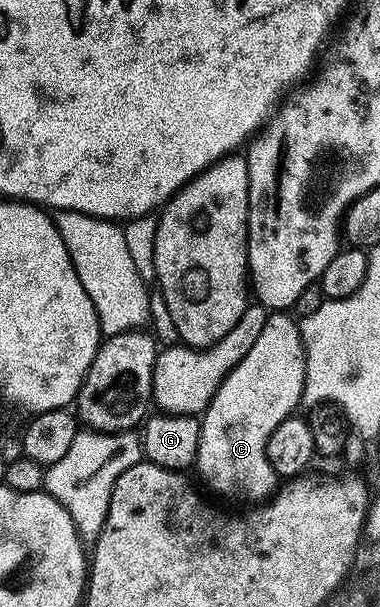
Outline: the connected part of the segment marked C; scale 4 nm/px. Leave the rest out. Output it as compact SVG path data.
M287 313L268 314L261 333L257 333L257 341L253 341L253 349L249 349L249 353L245 353L245 357L241 357L241 361L233 370L226 372L226 374L222 376L223 384L217 389L214 388L211 403L208 404L206 410L203 411L201 415L201 441L199 442L197 457L195 458L193 467L194 470L199 470L200 477L219 495L232 495L235 499L255 499L251 501L263 501L276 490L277 476L273 465L269 465L269 457L267 456L269 437L273 433L273 429L277 429L277 425L281 425L281 421L292 418L294 411L291 410L297 405L300 406L303 398L303 386L305 385L305 349L303 348L303 338L299 332L298 322L296 322L294 318L291 320L289 316L290 314Z

